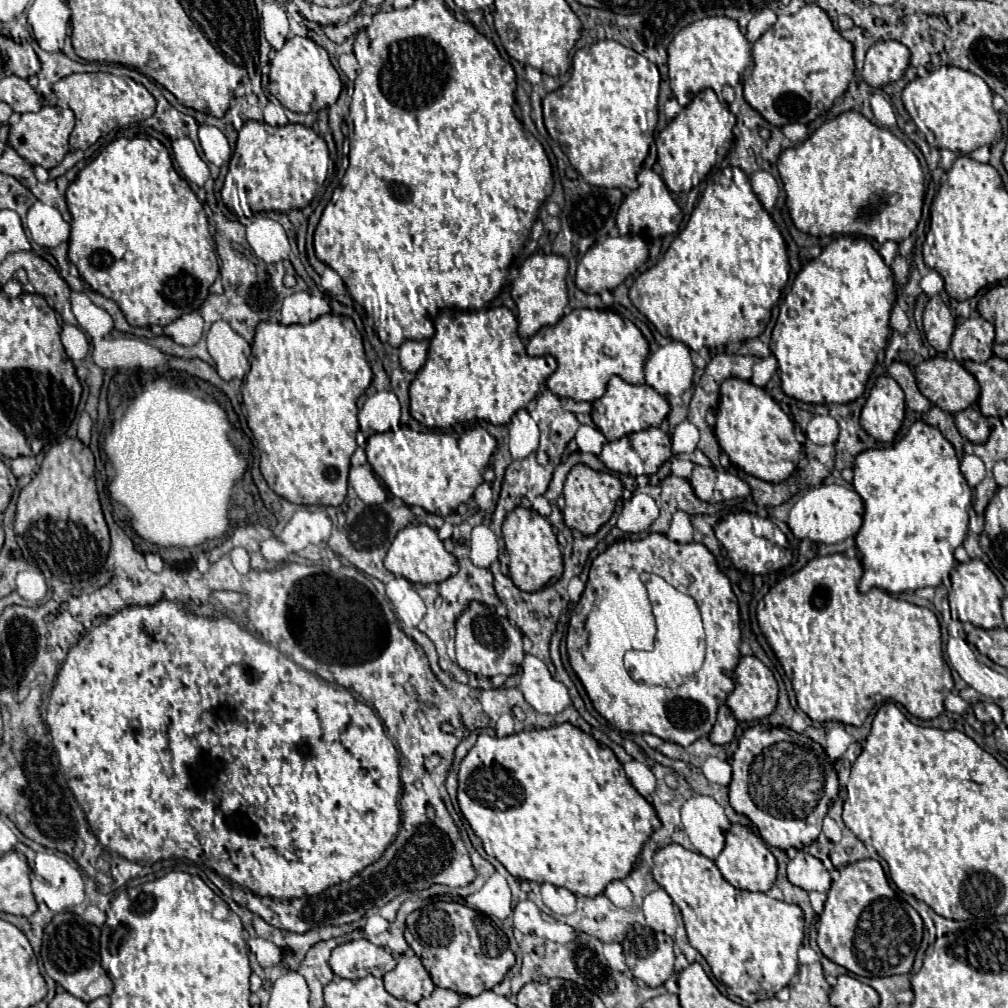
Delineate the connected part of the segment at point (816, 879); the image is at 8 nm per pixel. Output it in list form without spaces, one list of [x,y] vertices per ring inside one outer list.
[[[798,850],[796,858],[792,858],[788,862],[788,880],[806,892],[810,892],[810,890],[828,892],[828,888],[830,888],[828,870],[824,868],[824,864],[818,858],[808,854],[806,850]]]

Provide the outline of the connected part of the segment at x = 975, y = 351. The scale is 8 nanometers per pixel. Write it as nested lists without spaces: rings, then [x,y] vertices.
[[[972,316],[966,322],[958,324],[952,336],[952,352],[956,360],[986,362],[992,356],[994,346],[994,328],[982,316]]]

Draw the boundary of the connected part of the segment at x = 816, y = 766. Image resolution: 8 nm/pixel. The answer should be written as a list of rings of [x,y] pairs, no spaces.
[[[754,726],[742,732],[738,750],[734,752],[730,764],[732,764],[732,782],[728,786],[730,804],[738,814],[750,818],[750,822],[758,828],[760,836],[768,846],[780,850],[804,848],[818,838],[822,830],[822,818],[830,810],[832,800],[836,800],[838,796],[838,778],[834,766],[820,744],[806,738],[804,734],[796,736],[796,732],[788,728]]]

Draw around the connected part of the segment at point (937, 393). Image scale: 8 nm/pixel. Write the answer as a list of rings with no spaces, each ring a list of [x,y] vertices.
[[[928,358],[914,370],[920,392],[944,412],[956,414],[978,400],[980,386],[976,378],[956,360]]]

